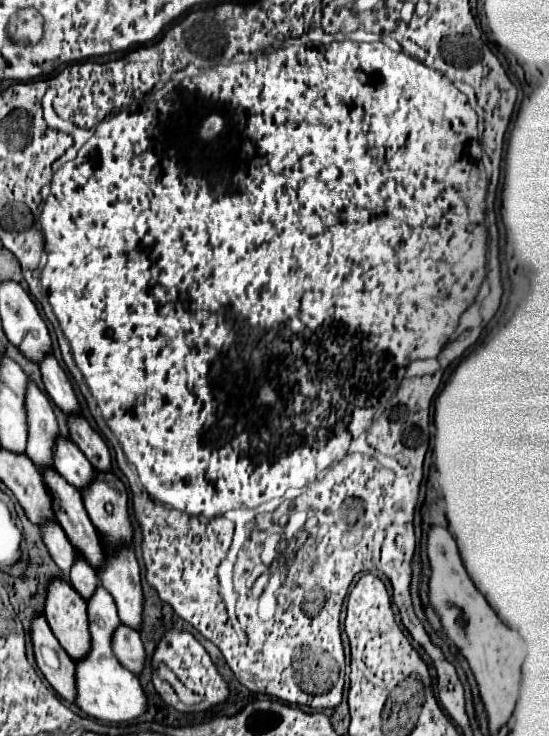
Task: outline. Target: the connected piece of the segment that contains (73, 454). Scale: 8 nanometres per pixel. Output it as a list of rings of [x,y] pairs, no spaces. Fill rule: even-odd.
[[[57,440],[53,462],[57,466],[55,470],[79,492],[85,490],[85,486],[95,478],[95,468],[71,440]]]

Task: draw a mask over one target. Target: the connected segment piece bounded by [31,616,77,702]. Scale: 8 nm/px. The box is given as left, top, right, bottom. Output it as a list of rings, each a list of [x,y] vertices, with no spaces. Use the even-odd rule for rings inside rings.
[[[43,616],[33,620],[31,638],[33,638],[33,650],[35,650],[37,666],[45,674],[47,682],[55,688],[55,692],[63,700],[75,702],[75,698],[77,698],[75,662],[69,658],[69,654],[57,642],[57,638],[49,630],[49,624]]]

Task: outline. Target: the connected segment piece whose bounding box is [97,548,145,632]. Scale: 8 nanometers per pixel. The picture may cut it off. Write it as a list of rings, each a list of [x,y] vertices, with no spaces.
[[[121,548],[115,554],[107,554],[105,566],[97,572],[101,586],[105,586],[115,598],[119,618],[125,626],[141,630],[143,624],[143,588],[141,572],[133,550]]]

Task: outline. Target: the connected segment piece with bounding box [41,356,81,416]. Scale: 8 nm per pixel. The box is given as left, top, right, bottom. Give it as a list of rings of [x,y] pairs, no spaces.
[[[47,356],[45,362],[41,362],[41,374],[43,374],[43,384],[51,400],[61,408],[61,412],[65,416],[81,416],[81,406],[73,392],[73,386],[65,370],[57,364],[53,356]]]

